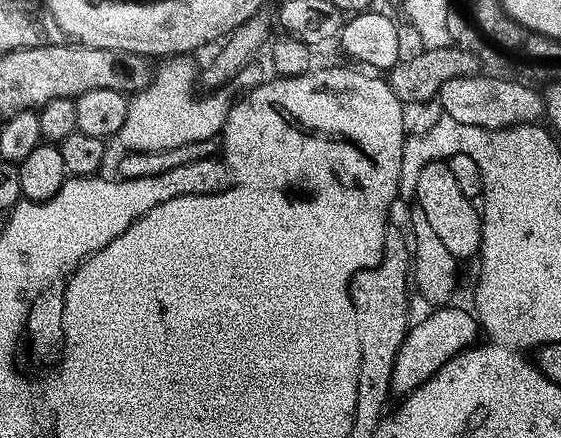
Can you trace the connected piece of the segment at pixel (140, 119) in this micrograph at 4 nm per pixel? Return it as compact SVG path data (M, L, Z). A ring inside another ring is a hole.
M183 56L164 61L155 79L152 77L143 91L130 95L125 124L117 135L127 150L165 152L165 148L181 148L181 144L212 140L222 131L231 112L232 99L227 99L223 92L214 93L213 98L195 98L197 66L186 61L189 60Z

